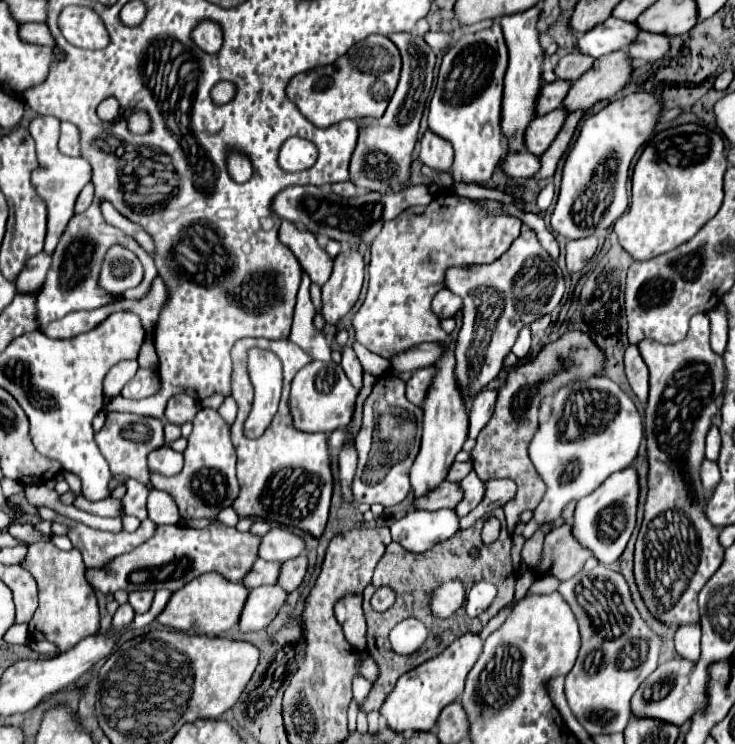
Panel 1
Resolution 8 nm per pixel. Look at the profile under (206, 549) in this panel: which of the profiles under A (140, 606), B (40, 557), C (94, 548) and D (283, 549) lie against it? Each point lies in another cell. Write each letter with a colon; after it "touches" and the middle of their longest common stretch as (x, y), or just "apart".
A: touches (141, 590)
B: touches (87, 581)
C: touches (124, 553)
D: touches (258, 548)

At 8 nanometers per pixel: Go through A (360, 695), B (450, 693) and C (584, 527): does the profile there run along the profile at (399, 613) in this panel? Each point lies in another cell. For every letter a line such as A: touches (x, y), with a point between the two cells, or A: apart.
A: touches (367, 699)
B: touches (423, 663)
C: apart

